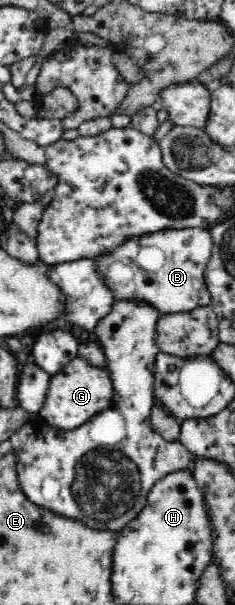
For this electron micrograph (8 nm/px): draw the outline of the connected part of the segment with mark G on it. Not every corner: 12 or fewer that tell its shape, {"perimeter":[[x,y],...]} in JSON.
{"perimeter":[[85,358],[51,376],[38,415],[74,430],[108,410],[112,377]]}

